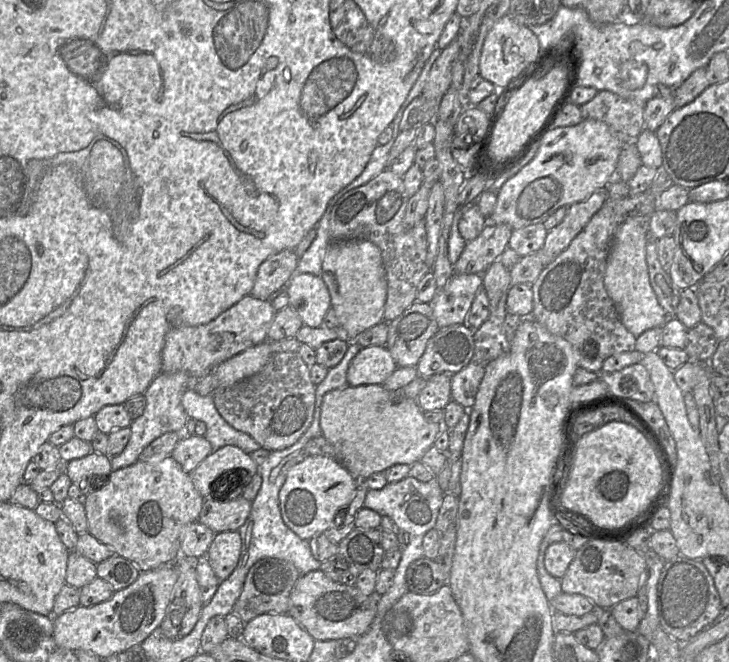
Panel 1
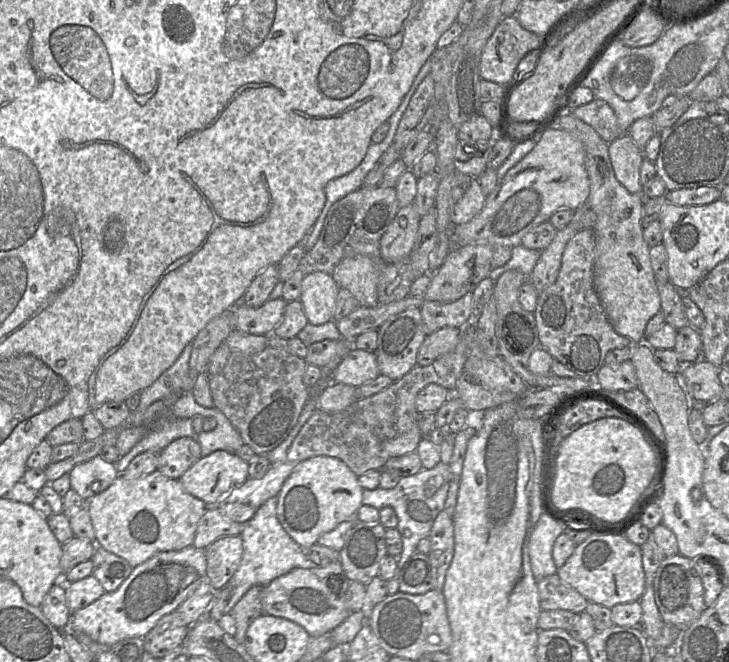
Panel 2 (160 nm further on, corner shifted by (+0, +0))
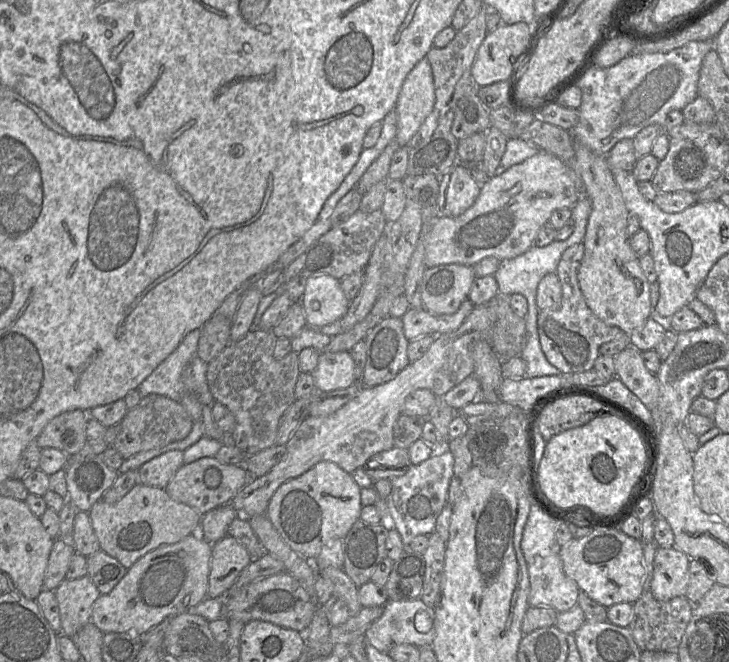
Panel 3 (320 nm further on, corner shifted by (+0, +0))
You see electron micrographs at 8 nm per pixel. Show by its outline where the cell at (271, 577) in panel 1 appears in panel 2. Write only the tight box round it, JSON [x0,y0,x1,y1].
[230,586,264,644]

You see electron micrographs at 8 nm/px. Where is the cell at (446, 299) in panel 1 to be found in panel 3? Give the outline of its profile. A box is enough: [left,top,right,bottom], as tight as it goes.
[402,299,474,341]

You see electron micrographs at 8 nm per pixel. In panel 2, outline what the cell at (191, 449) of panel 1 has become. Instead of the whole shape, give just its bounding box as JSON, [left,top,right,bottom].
[157,437,201,479]

